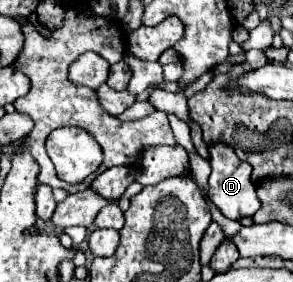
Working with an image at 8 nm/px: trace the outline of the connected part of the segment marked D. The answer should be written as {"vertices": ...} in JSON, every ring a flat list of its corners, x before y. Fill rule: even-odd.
{"vertices":[[208,143,208,153,210,153,210,165,212,165,210,197,216,203,216,207,228,219,252,217,260,207,260,199,256,197,256,185,252,183,252,165,240,161,232,151,232,147,224,143]]}

